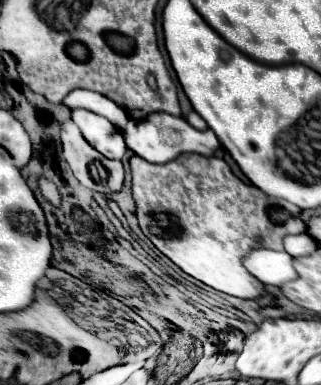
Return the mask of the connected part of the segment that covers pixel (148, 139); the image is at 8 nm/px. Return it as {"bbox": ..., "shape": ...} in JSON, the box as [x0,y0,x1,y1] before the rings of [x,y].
{"bbox":[123,112,221,164],"shape":[[[153,112],[139,122],[131,118],[127,122],[125,130],[123,130],[123,136],[125,136],[129,150],[133,150],[137,156],[141,156],[141,158],[145,158],[147,162],[153,162],[153,164],[165,164],[165,162],[177,158],[183,152],[197,152],[197,154],[211,156],[221,146],[217,136],[211,130],[197,132],[193,126],[187,124],[187,120],[165,114],[165,112]]]}

